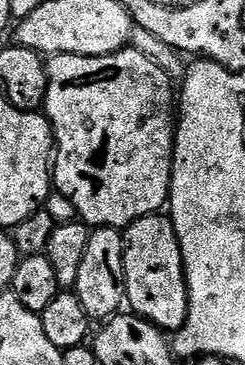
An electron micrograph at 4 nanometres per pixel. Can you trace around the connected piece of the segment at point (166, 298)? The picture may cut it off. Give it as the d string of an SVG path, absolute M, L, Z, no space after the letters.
M156 214L133 222L123 232L123 249L126 307L168 334L174 334L178 328L180 331L187 322L189 294L181 246L170 215Z

